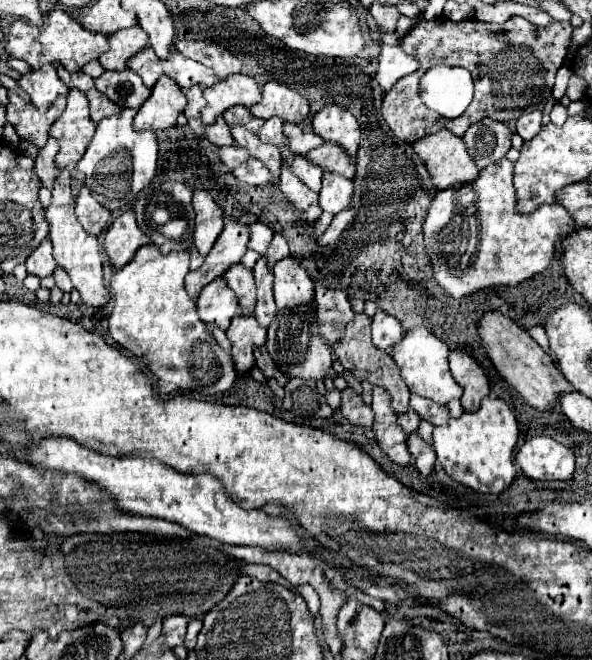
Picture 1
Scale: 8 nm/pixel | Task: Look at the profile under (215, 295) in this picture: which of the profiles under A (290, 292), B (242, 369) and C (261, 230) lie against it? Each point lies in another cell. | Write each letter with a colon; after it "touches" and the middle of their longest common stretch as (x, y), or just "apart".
A: apart
B: touches (231, 321)
C: apart

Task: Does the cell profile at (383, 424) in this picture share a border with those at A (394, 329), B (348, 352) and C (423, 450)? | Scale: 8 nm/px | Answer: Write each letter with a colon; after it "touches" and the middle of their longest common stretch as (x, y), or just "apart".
A: apart
B: touches (389, 396)
C: touches (408, 450)

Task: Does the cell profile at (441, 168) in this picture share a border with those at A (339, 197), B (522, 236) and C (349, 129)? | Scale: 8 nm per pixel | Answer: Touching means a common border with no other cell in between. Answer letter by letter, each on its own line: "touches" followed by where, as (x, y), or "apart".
A: apart
B: touches (460, 182)
C: apart

